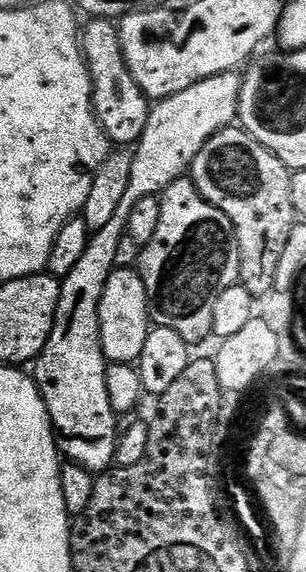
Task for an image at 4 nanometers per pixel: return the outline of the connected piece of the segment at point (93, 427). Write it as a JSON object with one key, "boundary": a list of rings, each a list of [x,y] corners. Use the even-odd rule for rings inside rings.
{"boundary":[[[236,71],[221,73],[219,76],[200,81],[199,84],[193,84],[190,88],[175,93],[174,96],[160,99],[150,109],[147,126],[133,152],[131,180],[122,199],[119,200],[115,216],[111,216],[111,220],[103,228],[92,231],[87,252],[79,256],[79,264],[75,264],[75,268],[71,268],[71,272],[67,272],[67,276],[61,279],[61,295],[59,308],[55,312],[55,324],[51,328],[51,336],[43,352],[32,367],[34,370],[31,370],[31,374],[36,381],[37,391],[45,401],[52,429],[57,433],[58,451],[74,466],[82,466],[90,472],[104,472],[114,465],[117,456],[119,415],[111,408],[111,398],[107,396],[105,375],[107,359],[101,343],[101,304],[107,297],[109,279],[115,274],[116,248],[127,234],[131,211],[139,204],[140,199],[156,197],[172,182],[184,177],[190,171],[194,158],[202,150],[203,144],[236,121],[241,79]]]}

